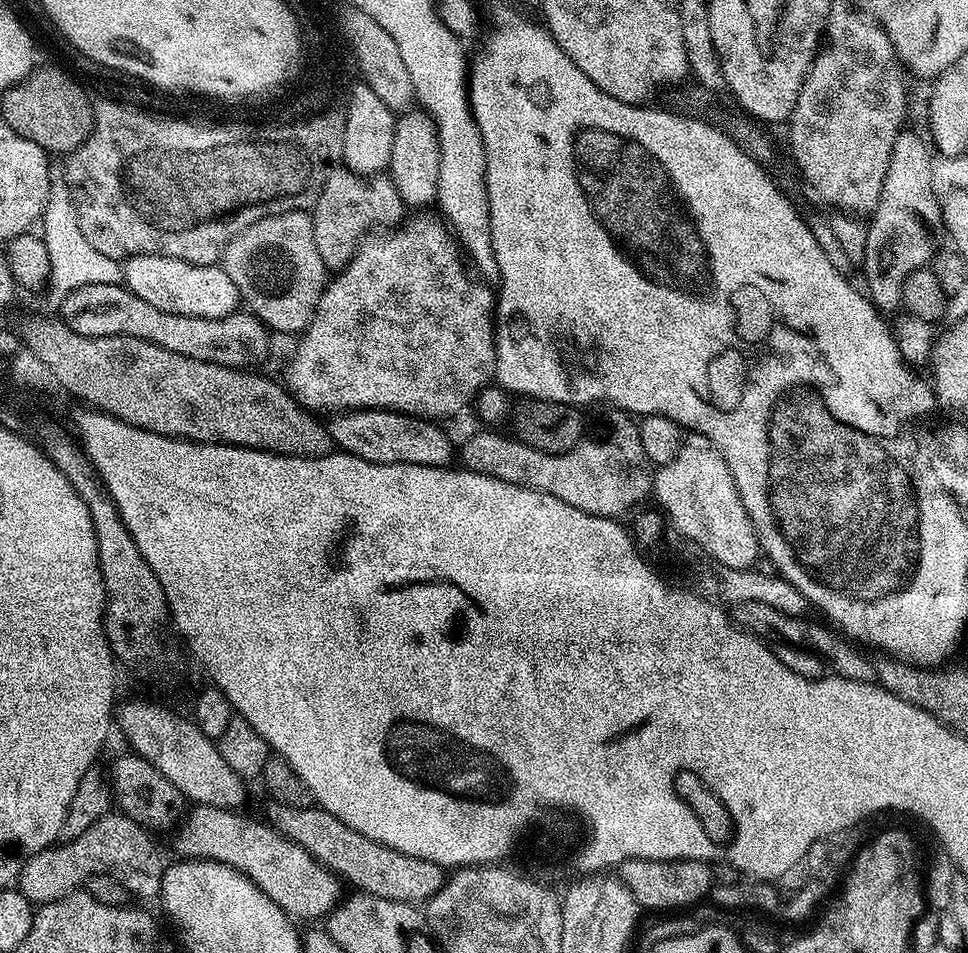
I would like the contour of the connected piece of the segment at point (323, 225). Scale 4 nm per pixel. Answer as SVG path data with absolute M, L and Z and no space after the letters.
M337 166L328 173L322 194L318 194L318 202L311 208L310 215L314 226L314 246L318 246L318 255L325 268L335 274L351 262L361 240L369 233L397 227L405 219L406 205L391 175L359 176L357 172Z

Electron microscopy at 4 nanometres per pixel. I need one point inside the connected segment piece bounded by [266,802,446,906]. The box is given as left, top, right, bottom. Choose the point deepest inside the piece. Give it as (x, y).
(376, 869)

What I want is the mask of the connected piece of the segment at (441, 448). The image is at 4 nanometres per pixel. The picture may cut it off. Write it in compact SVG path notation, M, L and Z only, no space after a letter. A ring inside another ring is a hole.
M353 408L335 413L327 421L328 433L333 445L339 451L348 452L351 456L362 458L366 462L375 464L413 464L414 466L434 466L446 468L454 460L454 444L452 440L439 428L439 423L428 418L408 416L404 412L390 412L386 408Z

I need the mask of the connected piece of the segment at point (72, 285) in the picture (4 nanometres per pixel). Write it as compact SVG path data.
M53 186L50 190L44 207L43 224L42 239L50 260L47 287L52 288L54 301L60 302L79 288L94 286L95 283L121 283L121 265L117 261L106 258L106 254L98 254L98 250L94 250L94 246L90 246L90 242L86 242L86 237L82 234L82 226L78 226L74 198L70 198L68 188Z

